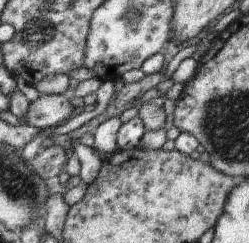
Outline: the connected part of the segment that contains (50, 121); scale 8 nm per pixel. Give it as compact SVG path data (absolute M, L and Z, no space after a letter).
M43 95L30 103L27 120L32 126L47 128L67 122L77 110L69 101L69 95Z

